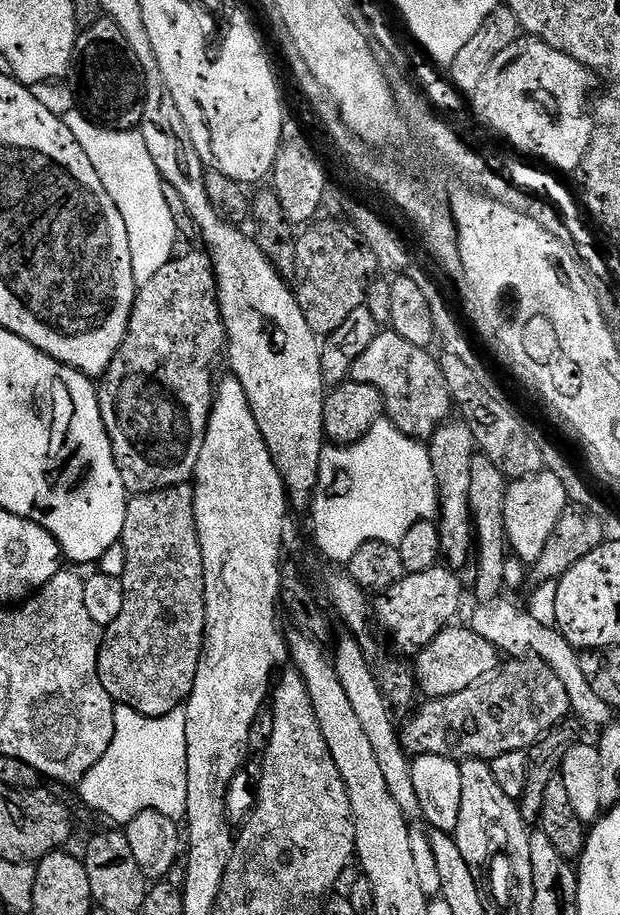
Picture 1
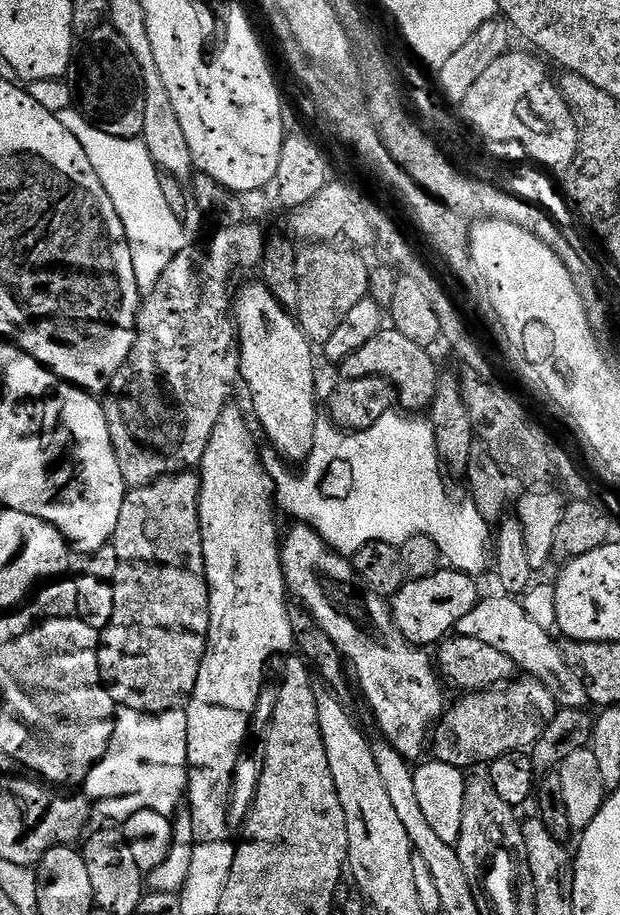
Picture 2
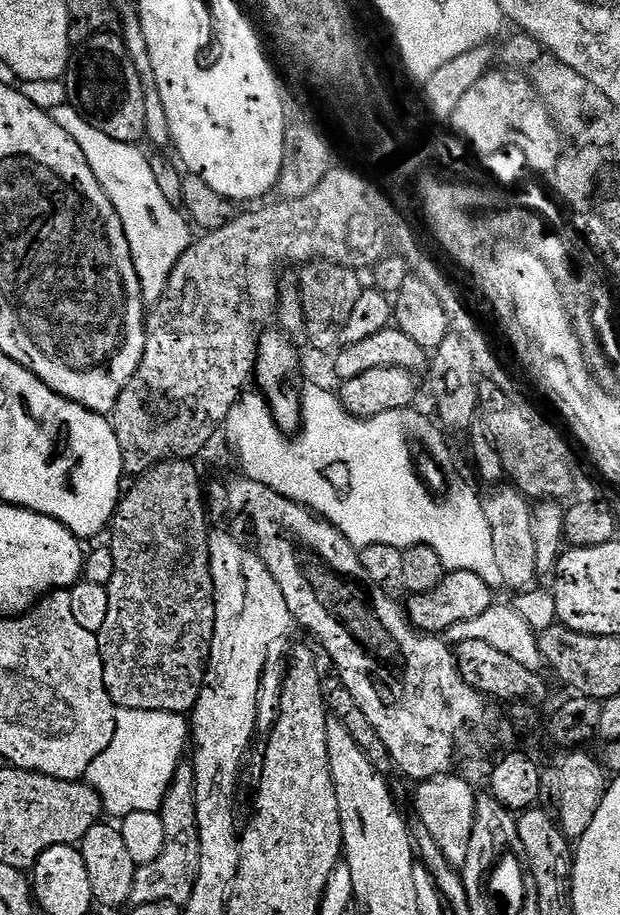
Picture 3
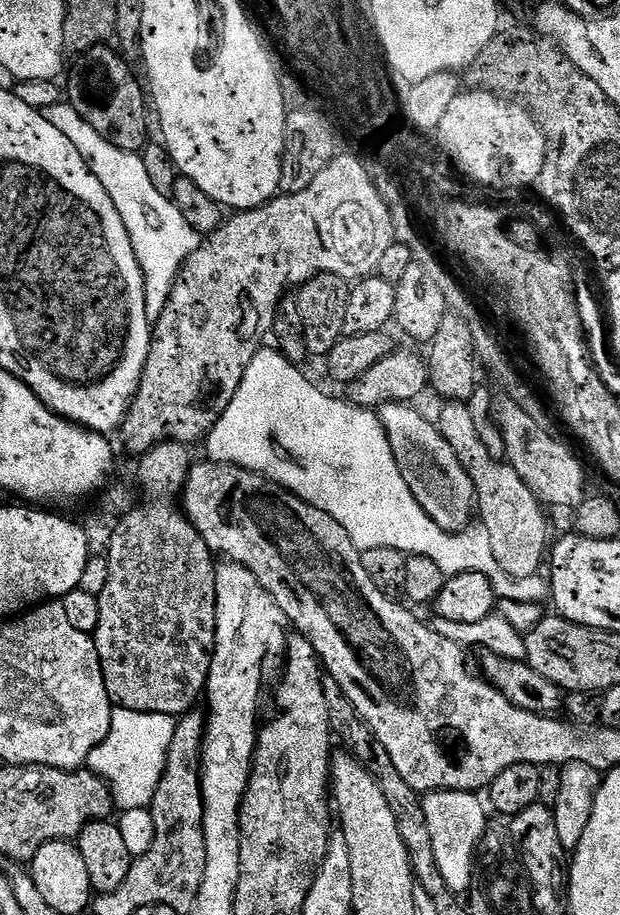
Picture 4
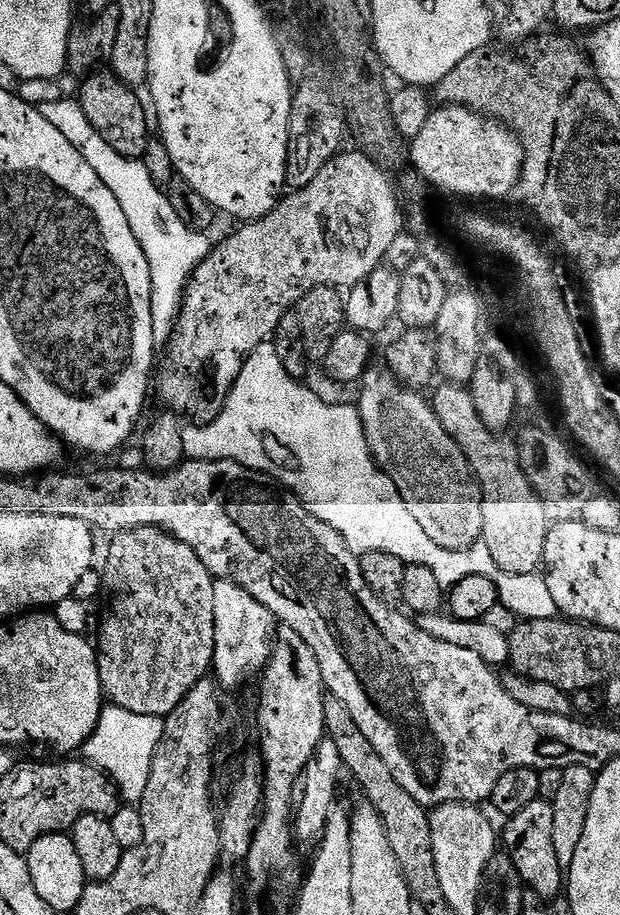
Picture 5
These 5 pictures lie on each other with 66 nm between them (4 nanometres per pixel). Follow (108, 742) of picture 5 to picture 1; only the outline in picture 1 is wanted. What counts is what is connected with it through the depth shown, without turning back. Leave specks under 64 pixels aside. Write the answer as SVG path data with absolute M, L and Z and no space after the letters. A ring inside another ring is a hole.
M123 706L117 707L114 714L114 742L110 742L110 750L106 750L106 754L102 754L102 758L93 768L86 774L86 778L78 785L78 792L80 796L93 808L96 812L101 812L104 816L109 816L112 820L117 820L117 825L127 825L128 821L138 818L138 814L143 812L157 812L158 814L166 814L166 818L175 820L177 822L183 821L188 815L186 810L186 782L188 781L188 759L186 758L186 714L183 707L178 707L170 714L165 716L157 716L149 718L138 714L134 710L125 708Z

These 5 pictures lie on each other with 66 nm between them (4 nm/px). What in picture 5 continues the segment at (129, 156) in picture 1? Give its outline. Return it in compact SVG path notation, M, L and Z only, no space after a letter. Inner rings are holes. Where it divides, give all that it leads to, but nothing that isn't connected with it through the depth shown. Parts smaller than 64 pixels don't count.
M79 99L46 102L39 105L39 110L42 118L46 118L50 126L55 126L66 137L66 142L77 148L86 162L90 162L90 170L106 182L110 194L118 198L118 206L122 206L122 214L126 214L126 222L130 222L130 230L134 230L134 238L138 238L138 246L142 246L142 254L146 254L146 262L150 262L150 314L154 338L157 345L167 345L172 337L172 327L176 325L180 303L184 301L184 288L192 277L192 271L208 257L209 237L190 230L186 222L174 214L174 206L170 206L165 189L154 184L143 160L131 160L118 154L118 150L114 150L114 146L110 146L94 126L90 126L90 118L86 118Z

